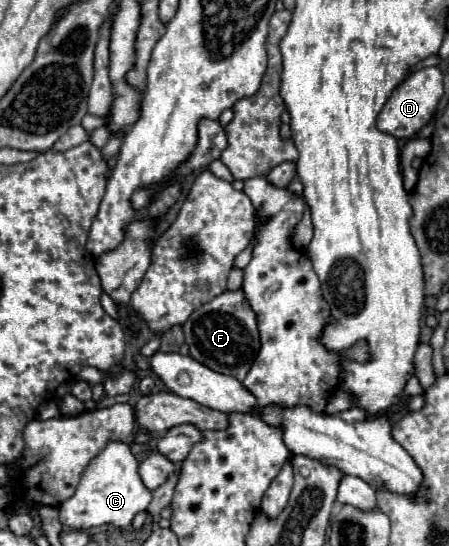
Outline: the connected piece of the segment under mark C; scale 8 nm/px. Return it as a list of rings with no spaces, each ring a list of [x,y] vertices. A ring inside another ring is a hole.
[[[109,441],[105,449],[87,465],[75,495],[59,505],[59,521],[71,529],[91,529],[105,523],[127,527],[137,513],[147,509],[149,503],[151,491],[139,479],[137,459],[133,457],[129,445],[121,441]]]

